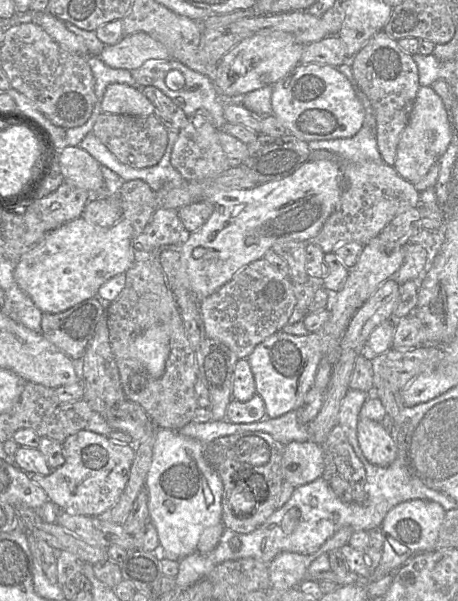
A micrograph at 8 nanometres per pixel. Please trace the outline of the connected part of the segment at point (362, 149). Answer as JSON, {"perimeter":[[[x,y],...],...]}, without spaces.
{"perimeter":[[[364,124],[359,132],[350,138],[336,138],[309,141],[311,151],[326,150],[333,152],[340,160],[382,163],[375,132]]]}

